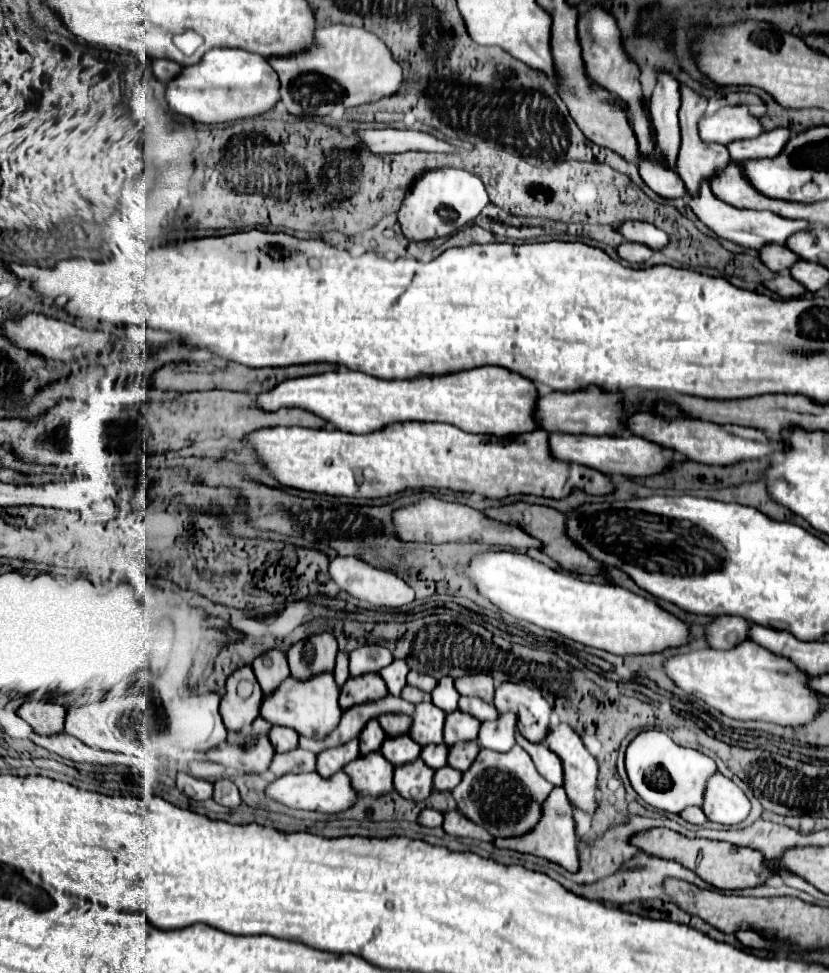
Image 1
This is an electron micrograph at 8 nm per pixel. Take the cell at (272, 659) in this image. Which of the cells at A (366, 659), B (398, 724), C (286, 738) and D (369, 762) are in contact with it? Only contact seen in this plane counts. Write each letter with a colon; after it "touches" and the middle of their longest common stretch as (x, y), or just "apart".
A: apart
B: apart
C: apart
D: apart

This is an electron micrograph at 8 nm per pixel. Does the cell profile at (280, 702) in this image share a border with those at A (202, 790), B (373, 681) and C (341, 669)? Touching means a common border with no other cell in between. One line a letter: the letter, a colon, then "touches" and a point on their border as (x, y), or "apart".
A: apart
B: touches (338, 700)
C: touches (334, 679)

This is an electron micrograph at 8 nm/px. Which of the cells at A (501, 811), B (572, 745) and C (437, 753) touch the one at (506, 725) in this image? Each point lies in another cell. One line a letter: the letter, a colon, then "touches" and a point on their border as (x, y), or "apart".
A: touches (497, 751)
B: apart
C: apart

